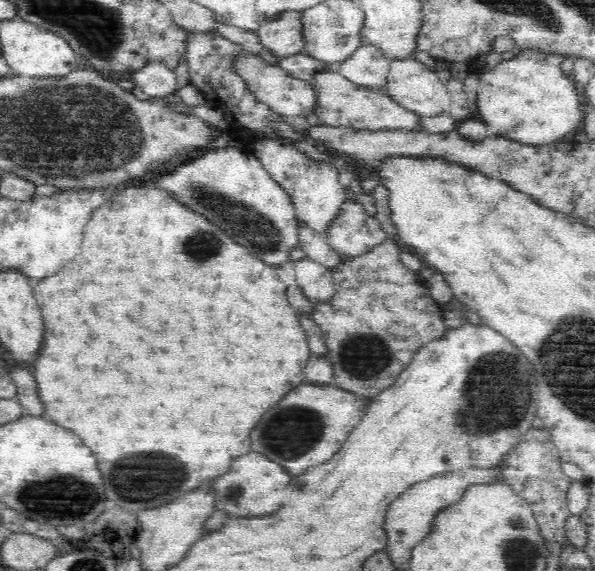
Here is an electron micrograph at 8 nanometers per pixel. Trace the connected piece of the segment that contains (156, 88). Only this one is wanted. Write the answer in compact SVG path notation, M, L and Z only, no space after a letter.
M159 59L149 60L133 77L133 85L138 85L144 93L153 97L167 97L179 88L177 75Z

